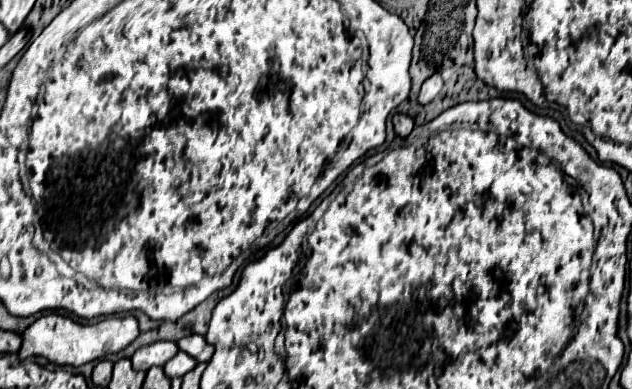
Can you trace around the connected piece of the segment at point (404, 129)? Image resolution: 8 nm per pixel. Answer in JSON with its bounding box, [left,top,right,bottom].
[392,114,414,138]

